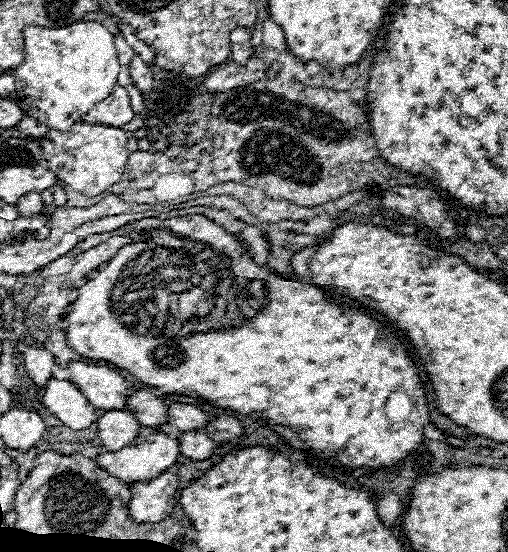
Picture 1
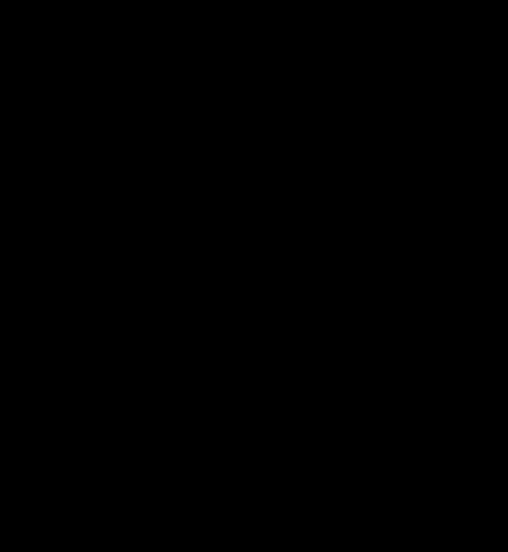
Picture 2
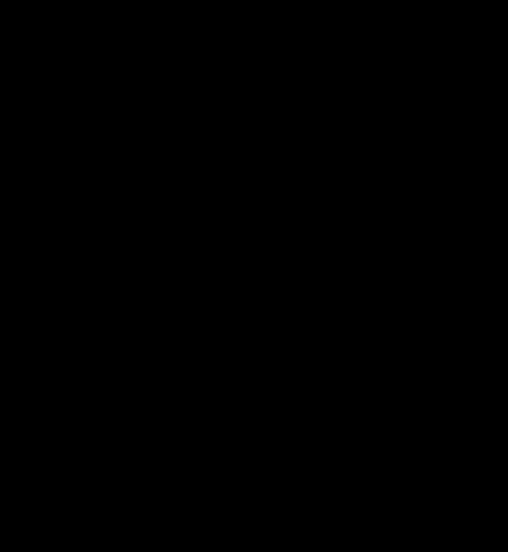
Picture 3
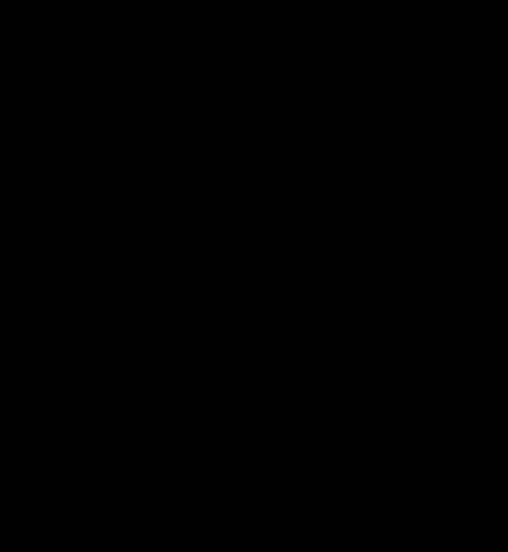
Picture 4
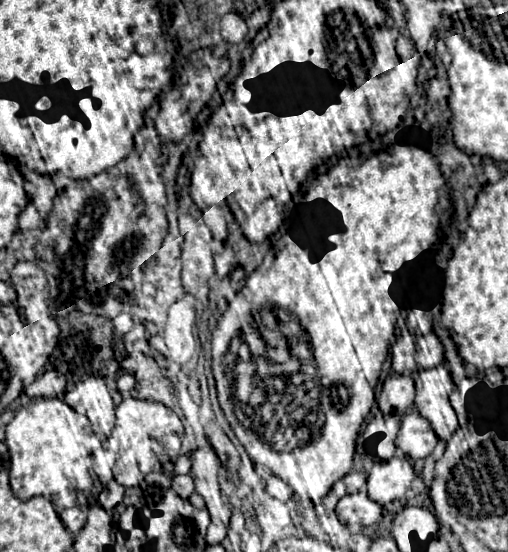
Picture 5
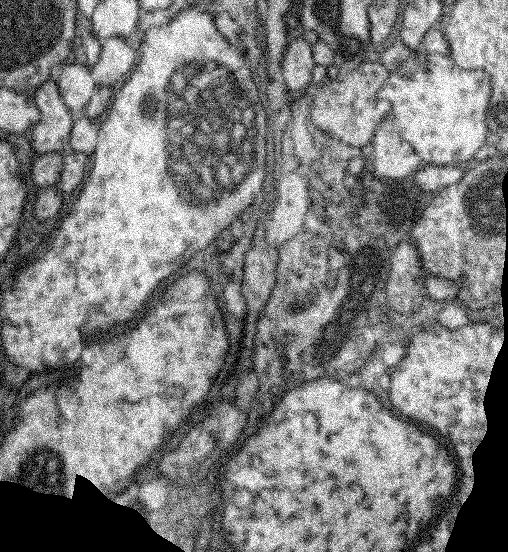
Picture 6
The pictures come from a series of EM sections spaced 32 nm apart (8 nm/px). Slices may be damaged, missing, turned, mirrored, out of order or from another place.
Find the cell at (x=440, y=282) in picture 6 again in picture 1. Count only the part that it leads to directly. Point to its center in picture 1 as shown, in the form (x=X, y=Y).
(x=241, y=48)

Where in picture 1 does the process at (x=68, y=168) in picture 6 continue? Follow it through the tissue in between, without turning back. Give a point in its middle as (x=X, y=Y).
(x=187, y=417)

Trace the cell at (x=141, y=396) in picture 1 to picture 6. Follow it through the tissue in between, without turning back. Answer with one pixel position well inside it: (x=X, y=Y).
(x=85, y=133)

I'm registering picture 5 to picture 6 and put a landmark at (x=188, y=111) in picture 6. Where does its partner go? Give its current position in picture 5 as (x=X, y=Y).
(x=300, y=399)

